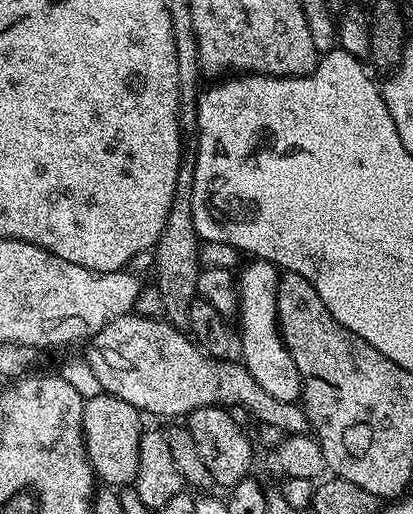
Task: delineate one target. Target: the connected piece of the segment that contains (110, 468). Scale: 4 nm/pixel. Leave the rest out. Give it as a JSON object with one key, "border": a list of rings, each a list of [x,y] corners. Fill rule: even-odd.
{"border":[[[100,393],[82,403],[82,439],[95,479],[107,487],[133,487],[140,466],[140,444],[144,433],[144,415],[128,400]]]}

